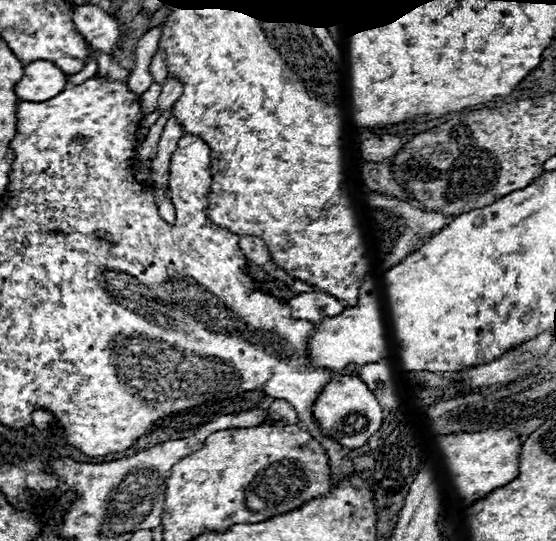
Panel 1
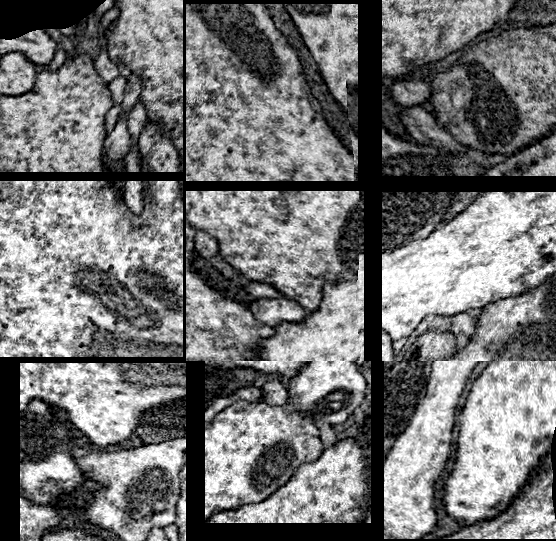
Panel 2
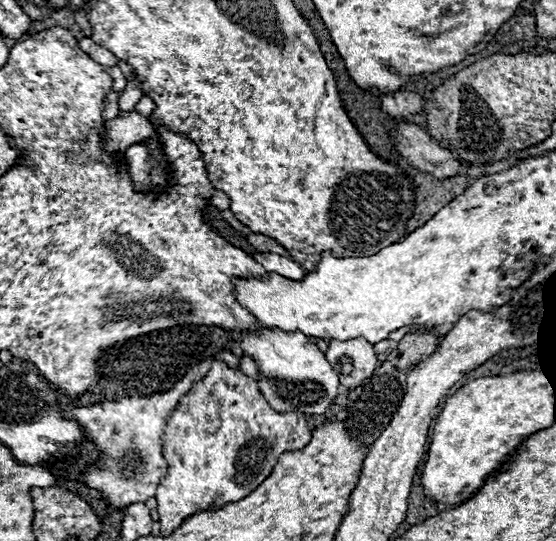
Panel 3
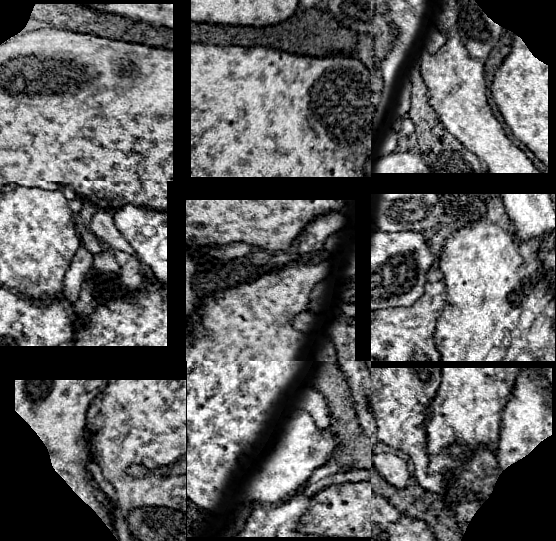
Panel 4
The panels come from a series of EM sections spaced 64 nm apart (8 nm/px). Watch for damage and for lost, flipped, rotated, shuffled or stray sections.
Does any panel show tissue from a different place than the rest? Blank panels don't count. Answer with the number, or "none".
none

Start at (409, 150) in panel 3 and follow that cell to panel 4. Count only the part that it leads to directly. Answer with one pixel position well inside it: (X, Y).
(358, 3)

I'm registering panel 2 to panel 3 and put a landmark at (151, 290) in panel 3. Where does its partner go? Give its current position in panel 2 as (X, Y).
(148, 344)

